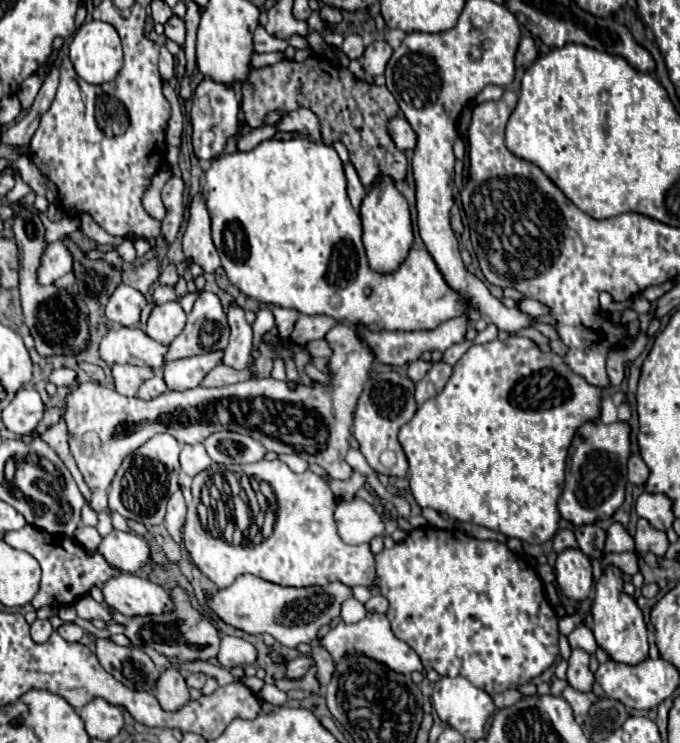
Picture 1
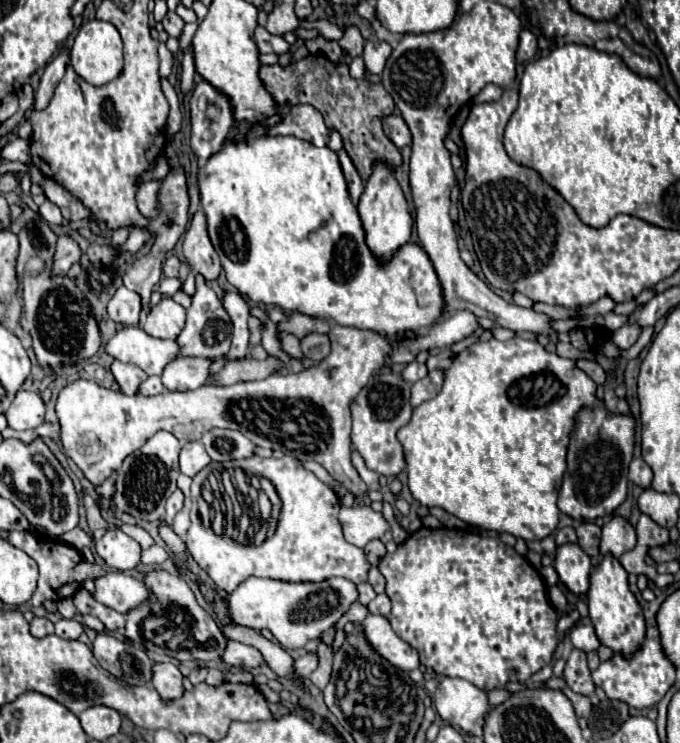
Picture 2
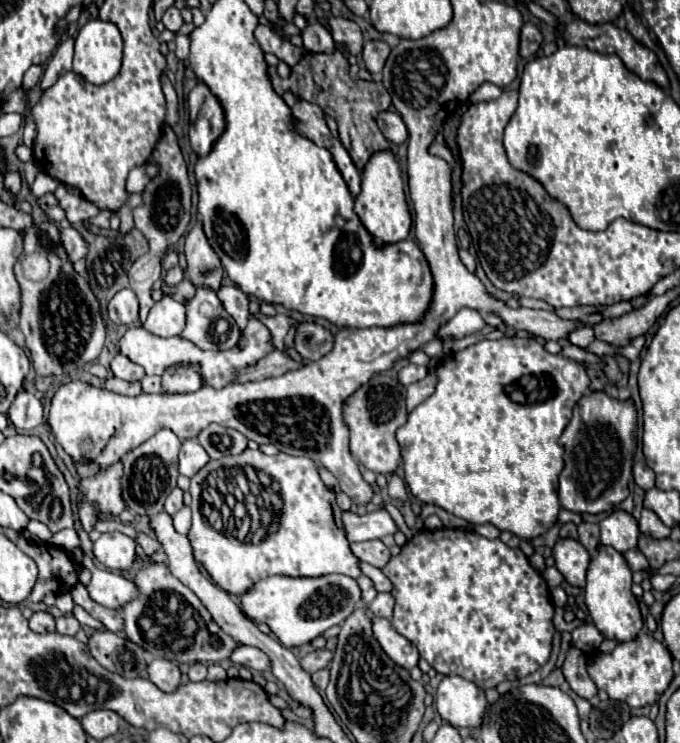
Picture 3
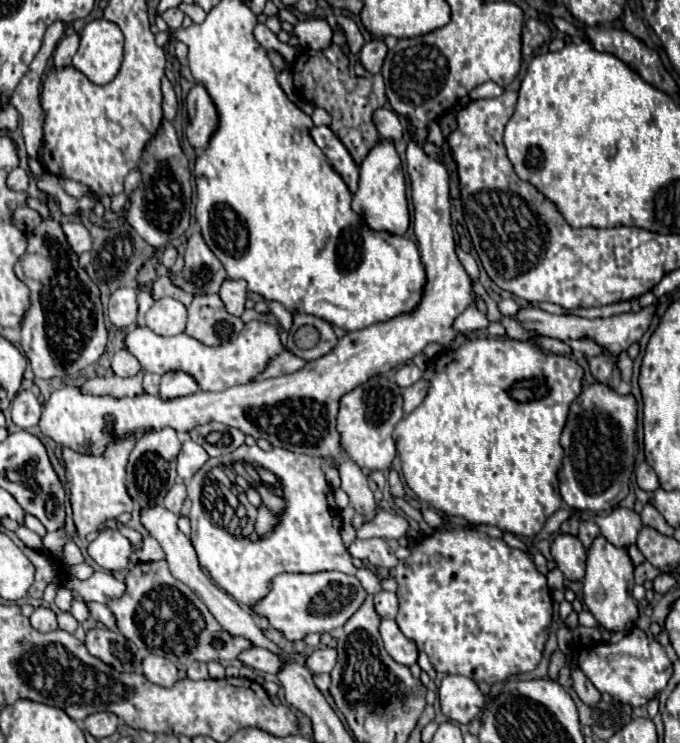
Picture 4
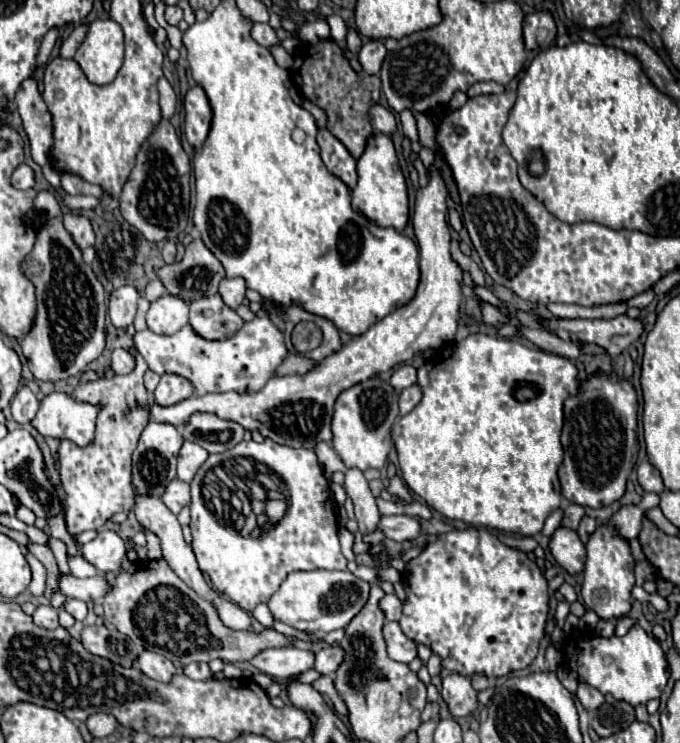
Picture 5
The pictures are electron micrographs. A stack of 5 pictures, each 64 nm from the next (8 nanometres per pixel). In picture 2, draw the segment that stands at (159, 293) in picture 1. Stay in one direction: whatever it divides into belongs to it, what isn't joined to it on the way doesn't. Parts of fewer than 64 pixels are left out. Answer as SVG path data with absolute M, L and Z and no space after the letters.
M176 276L176 278L162 278L158 290L160 290L162 294L166 294L166 296L172 296L176 290L180 290L180 286L182 286L182 282L180 282L178 276Z

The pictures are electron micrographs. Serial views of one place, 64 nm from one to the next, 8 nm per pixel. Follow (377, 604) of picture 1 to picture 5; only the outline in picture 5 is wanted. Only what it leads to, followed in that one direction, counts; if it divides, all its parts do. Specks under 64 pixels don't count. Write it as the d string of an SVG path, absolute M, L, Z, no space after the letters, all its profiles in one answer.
M386 594L382 598L382 602L380 602L380 608L384 610L388 620L396 620L398 622L400 616L402 616L402 602L394 594Z

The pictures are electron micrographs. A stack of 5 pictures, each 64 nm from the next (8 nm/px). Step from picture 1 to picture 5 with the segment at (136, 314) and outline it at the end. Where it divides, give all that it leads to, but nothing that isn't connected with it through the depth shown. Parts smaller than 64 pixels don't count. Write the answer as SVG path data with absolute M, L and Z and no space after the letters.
M122 286L116 292L112 292L108 314L116 328L128 328L134 322L136 300L138 300L138 290L134 286Z

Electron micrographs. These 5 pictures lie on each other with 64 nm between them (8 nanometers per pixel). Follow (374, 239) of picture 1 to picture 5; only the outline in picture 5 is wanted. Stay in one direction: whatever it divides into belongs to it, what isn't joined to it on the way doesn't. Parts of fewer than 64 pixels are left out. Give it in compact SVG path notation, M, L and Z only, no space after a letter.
M372 134L368 138L366 150L358 160L358 184L352 190L352 208L360 210L368 220L378 226L392 226L402 230L408 224L408 194L406 180L398 164L398 156L394 152L394 144L390 136Z

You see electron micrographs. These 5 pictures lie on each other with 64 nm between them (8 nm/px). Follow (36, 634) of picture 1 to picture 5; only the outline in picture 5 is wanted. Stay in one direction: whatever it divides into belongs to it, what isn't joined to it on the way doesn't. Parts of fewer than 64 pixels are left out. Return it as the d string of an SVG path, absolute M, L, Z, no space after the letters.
M50 604L48 606L38 606L36 612L32 614L34 618L34 624L40 626L40 628L58 628L58 610L52 608Z

